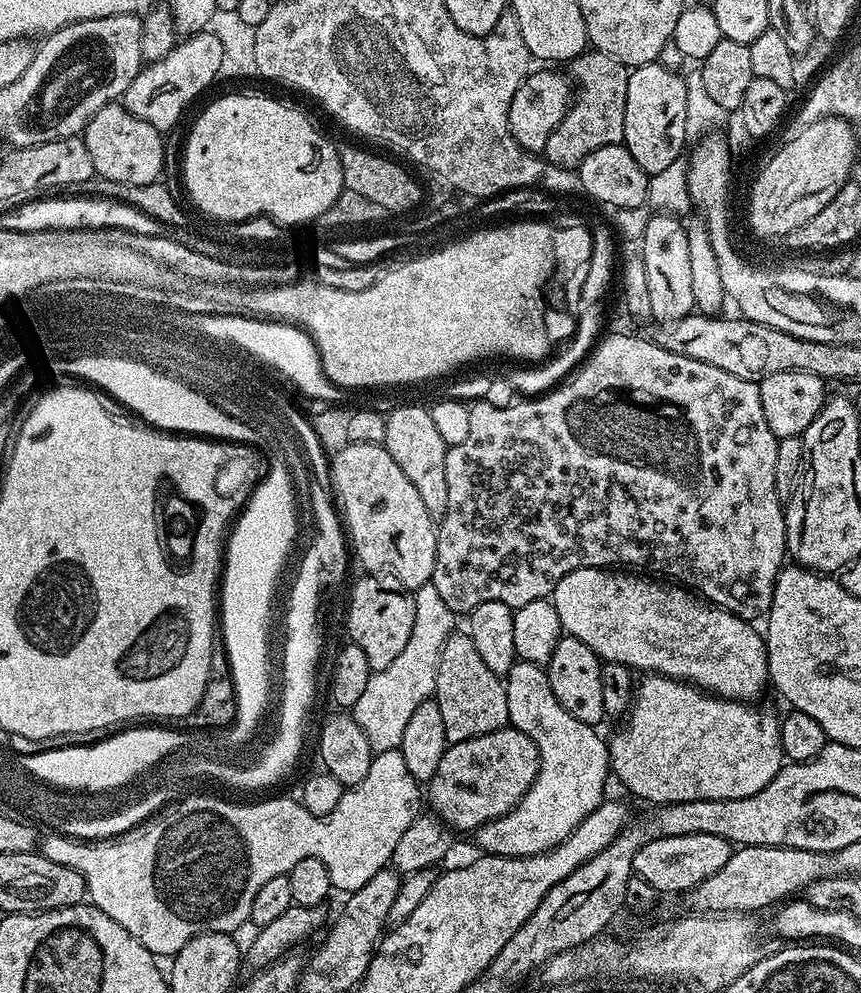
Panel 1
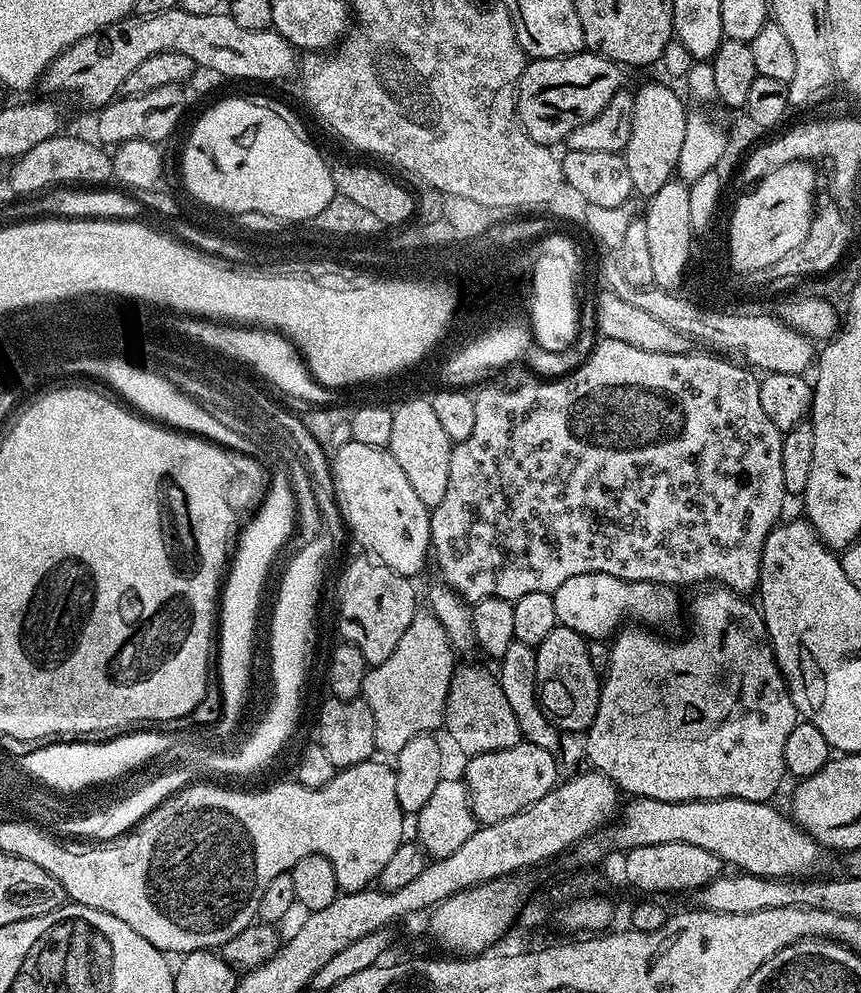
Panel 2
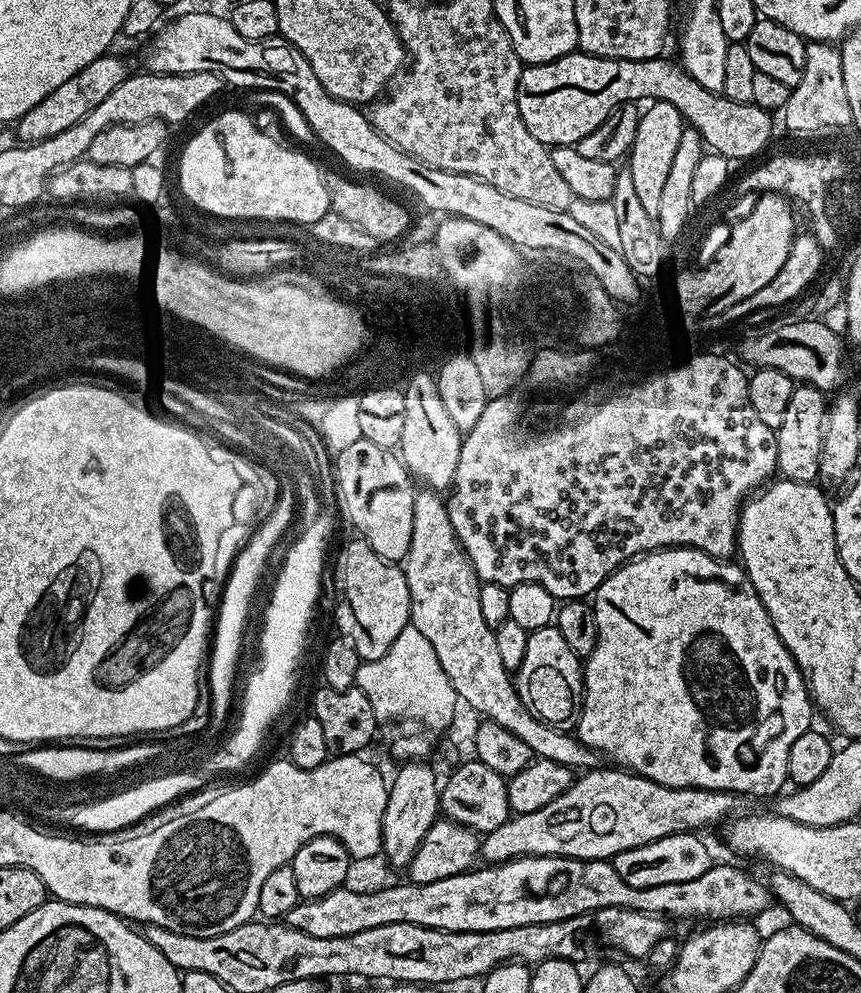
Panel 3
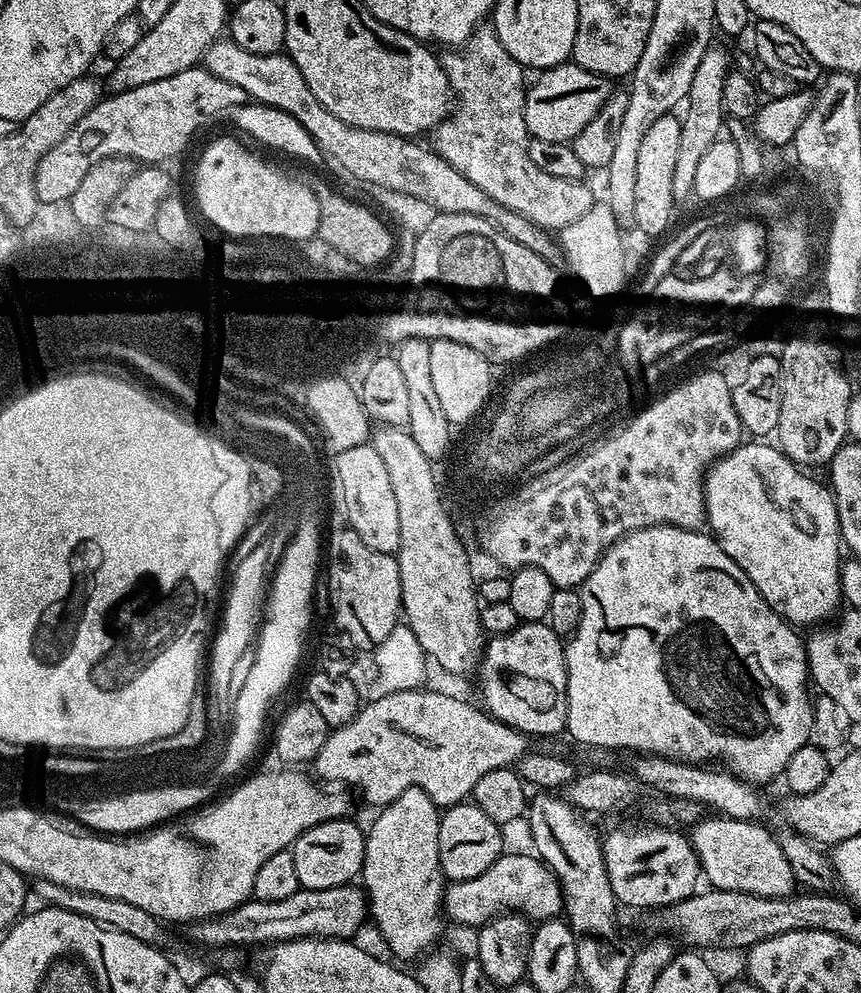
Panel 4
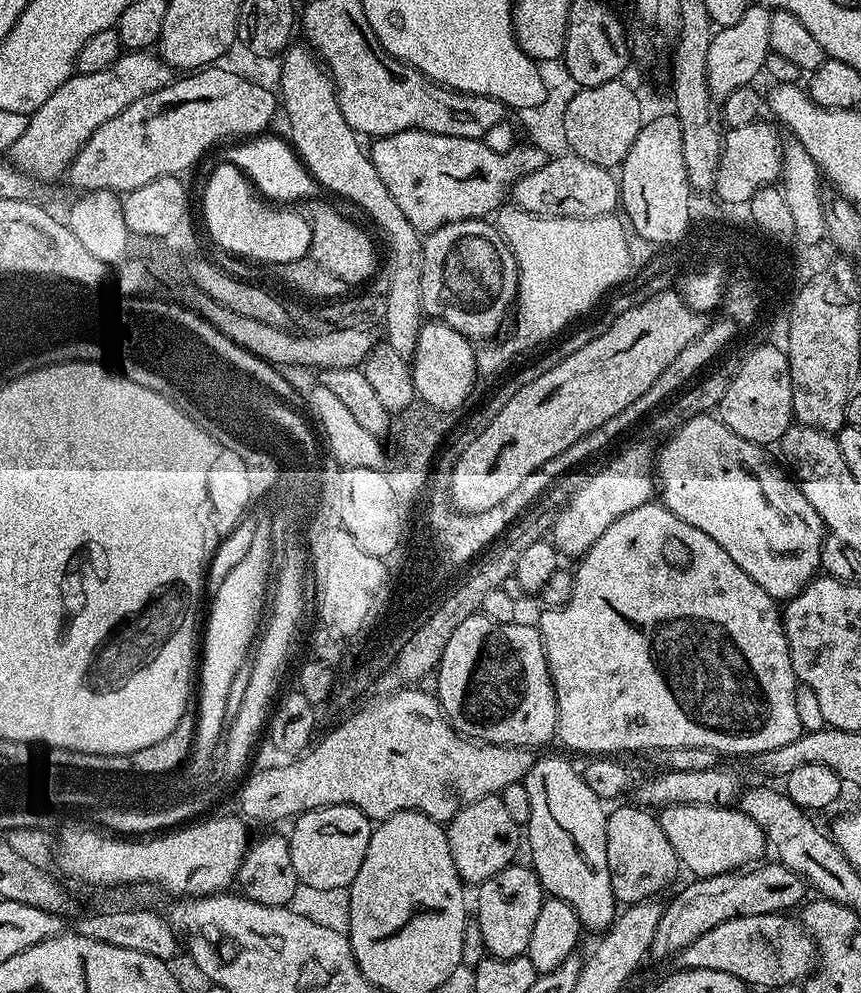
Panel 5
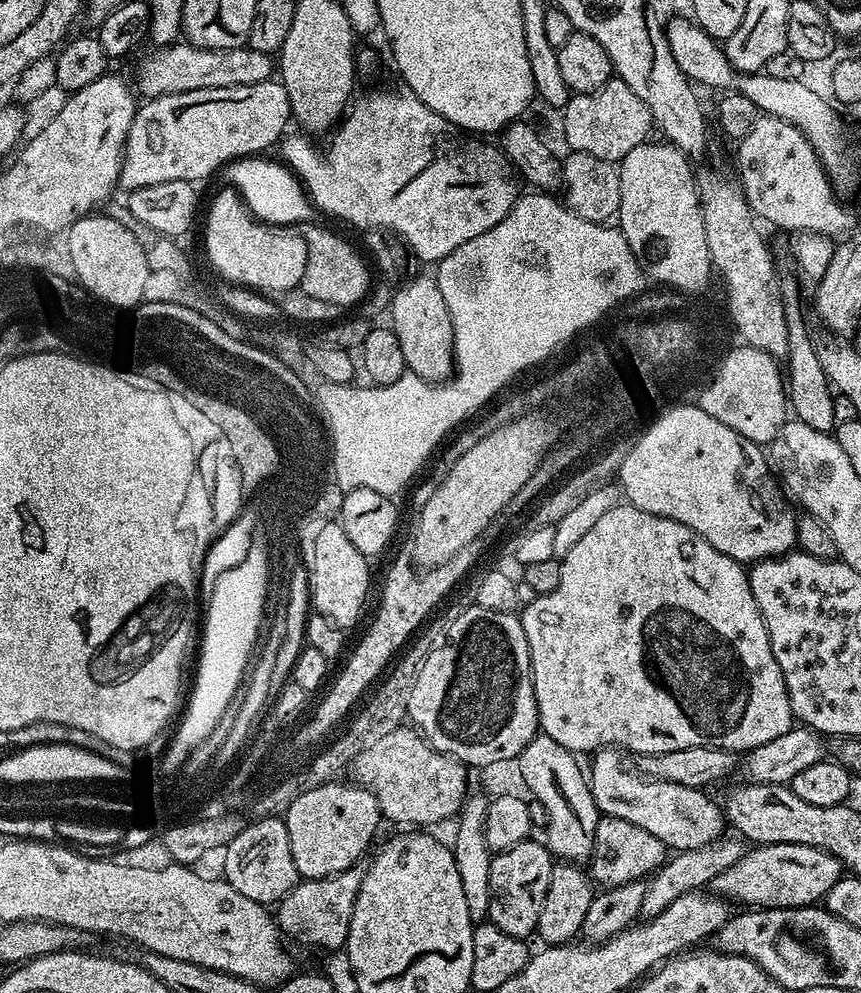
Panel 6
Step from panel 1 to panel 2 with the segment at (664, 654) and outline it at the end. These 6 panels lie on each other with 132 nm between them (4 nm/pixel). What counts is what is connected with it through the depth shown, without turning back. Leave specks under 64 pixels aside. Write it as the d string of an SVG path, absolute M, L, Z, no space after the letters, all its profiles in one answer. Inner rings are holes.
M574 574L552 593L554 614L563 627L574 630L589 641L607 641L629 622L660 630L676 616L675 587L649 580L623 580L610 574Z

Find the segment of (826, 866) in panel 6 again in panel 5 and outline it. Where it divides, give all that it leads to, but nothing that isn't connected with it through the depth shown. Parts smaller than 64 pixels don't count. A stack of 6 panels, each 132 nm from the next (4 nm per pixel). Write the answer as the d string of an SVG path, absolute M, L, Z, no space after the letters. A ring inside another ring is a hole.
M760 862L735 872L693 879L693 884L686 885L669 904L663 905L664 913L662 918L658 918L658 928L654 930L651 959L675 957L677 952L690 946L694 938L706 934L706 930L714 930L714 926L730 918L765 916L771 912L784 914L792 910L788 908L795 909L805 899L806 885L803 878L782 863L764 863Z

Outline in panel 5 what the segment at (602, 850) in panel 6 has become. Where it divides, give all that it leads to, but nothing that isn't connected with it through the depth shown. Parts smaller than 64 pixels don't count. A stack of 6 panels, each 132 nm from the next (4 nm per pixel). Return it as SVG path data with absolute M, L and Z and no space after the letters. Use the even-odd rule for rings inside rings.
M639 806L631 807L611 809L606 822L606 858L610 866L610 882L614 886L617 901L624 906L659 897L659 892L670 887L672 879L682 872L682 865L676 856L674 846L670 846L659 819L651 811Z

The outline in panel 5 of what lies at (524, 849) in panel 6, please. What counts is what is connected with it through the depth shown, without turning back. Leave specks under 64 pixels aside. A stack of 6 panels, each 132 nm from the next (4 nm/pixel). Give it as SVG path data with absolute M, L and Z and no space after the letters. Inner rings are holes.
M513 862L498 874L484 880L475 889L477 908L474 917L482 930L482 939L487 955L498 958L514 958L527 953L530 946L530 934L534 930L534 922L538 918L538 910L542 910L546 893L540 880L531 867Z

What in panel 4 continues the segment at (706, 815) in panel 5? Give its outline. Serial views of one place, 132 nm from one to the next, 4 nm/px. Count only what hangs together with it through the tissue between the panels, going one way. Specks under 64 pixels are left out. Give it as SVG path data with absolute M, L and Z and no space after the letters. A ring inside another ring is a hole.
M702 818L690 829L692 849L700 860L700 871L705 881L709 880L713 889L721 892L741 892L755 896L790 896L797 891L798 885L794 870L790 870L790 862L786 862L786 854L782 854L782 846L775 835L771 836L760 822L750 820L730 820L727 818Z

